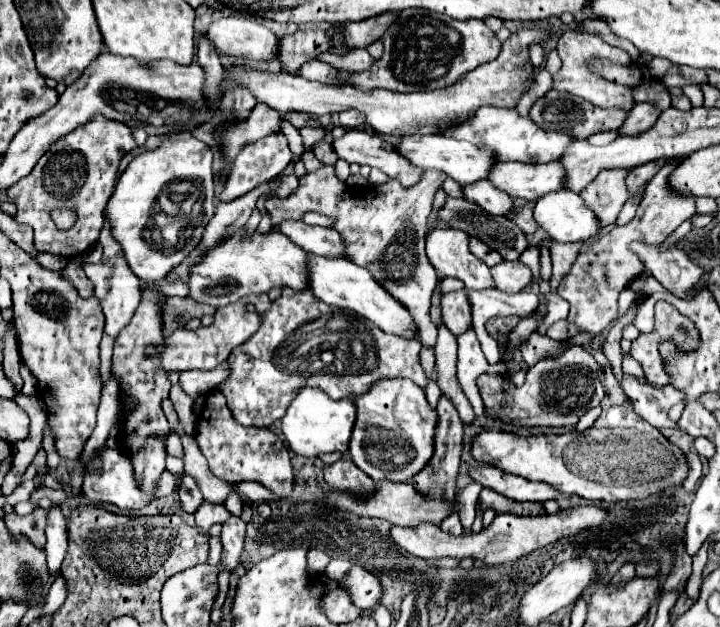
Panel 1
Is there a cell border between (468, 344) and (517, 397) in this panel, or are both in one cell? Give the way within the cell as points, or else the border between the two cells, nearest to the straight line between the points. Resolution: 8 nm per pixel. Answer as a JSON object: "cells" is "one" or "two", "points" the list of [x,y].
{"cells":"two","points":[[478,384],[478,379],[484,373],[492,373],[498,376],[506,375],[519,387],[525,384],[526,378]]}

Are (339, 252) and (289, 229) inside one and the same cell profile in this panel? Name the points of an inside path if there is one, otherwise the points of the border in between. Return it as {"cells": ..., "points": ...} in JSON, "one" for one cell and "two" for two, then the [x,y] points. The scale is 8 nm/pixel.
{"cells":"one","points":[[314,243]]}

